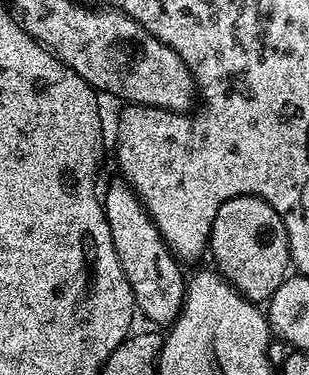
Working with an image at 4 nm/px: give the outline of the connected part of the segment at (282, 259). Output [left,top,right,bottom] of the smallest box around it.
[208,195,292,303]

